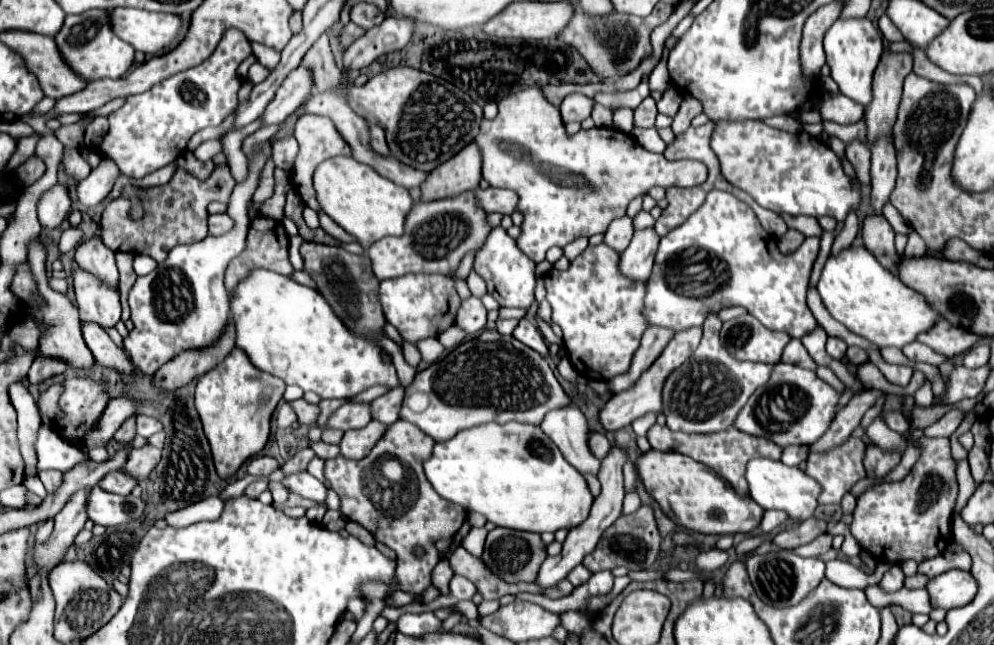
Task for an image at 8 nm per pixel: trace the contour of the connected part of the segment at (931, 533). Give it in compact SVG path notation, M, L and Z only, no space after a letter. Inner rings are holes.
M924 435L915 441L920 448L920 458L912 466L914 484L894 482L882 484L882 488L870 488L858 498L854 510L852 536L858 544L870 552L876 560L904 562L904 560L928 560L942 554L952 542L950 536L950 514L956 504L958 484L954 472L954 460L950 454L948 438L927 438Z

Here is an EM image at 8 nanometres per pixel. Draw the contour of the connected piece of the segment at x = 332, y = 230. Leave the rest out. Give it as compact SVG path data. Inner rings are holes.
M318 210L318 216L320 216L320 228L322 228L326 234L330 234L332 238L336 238L336 240L340 240L340 242L352 242L352 240L354 240L354 238L348 236L348 232L344 232L324 210Z

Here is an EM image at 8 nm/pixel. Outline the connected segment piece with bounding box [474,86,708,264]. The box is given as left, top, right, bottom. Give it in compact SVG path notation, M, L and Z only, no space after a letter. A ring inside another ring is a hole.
M538 86L514 92L498 102L498 116L494 120L482 120L480 134L474 140L482 150L484 180L494 188L506 188L518 194L516 210L524 214L522 234L518 236L518 248L532 260L542 262L552 246L564 248L576 238L590 238L604 234L614 218L626 216L626 206L640 194L648 194L650 188L692 188L700 186L708 178L708 170L698 160L666 160L664 154L652 154L644 150L630 134L618 128L590 128L576 134L568 134L560 108L550 104Z

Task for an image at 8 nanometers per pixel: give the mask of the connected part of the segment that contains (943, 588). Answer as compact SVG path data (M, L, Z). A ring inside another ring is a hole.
M948 570L926 584L930 592L930 602L936 608L960 608L972 602L978 594L978 582L970 572L964 570Z

